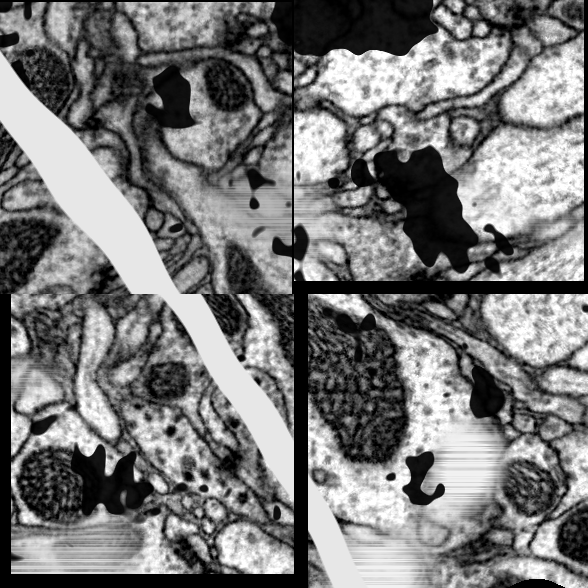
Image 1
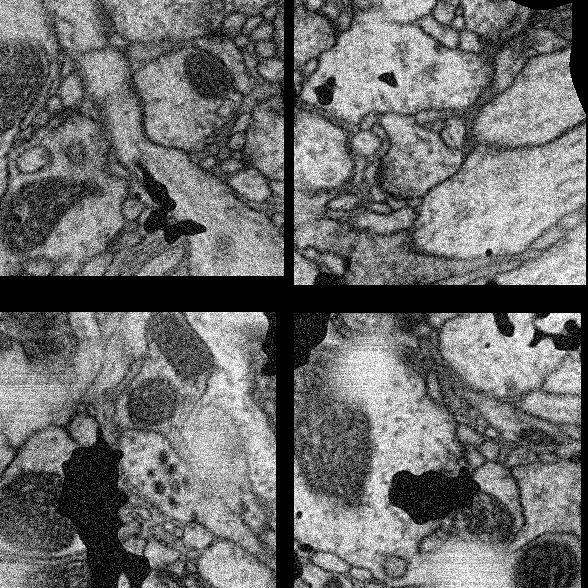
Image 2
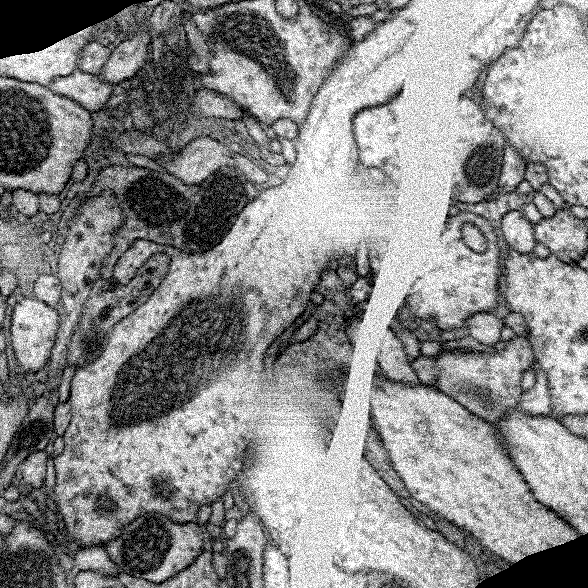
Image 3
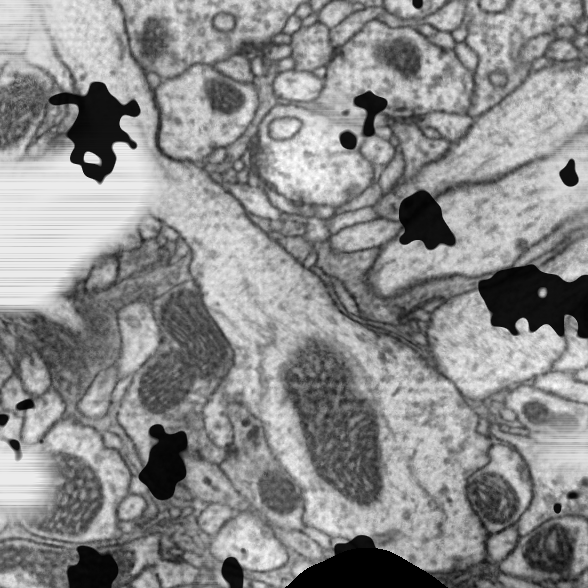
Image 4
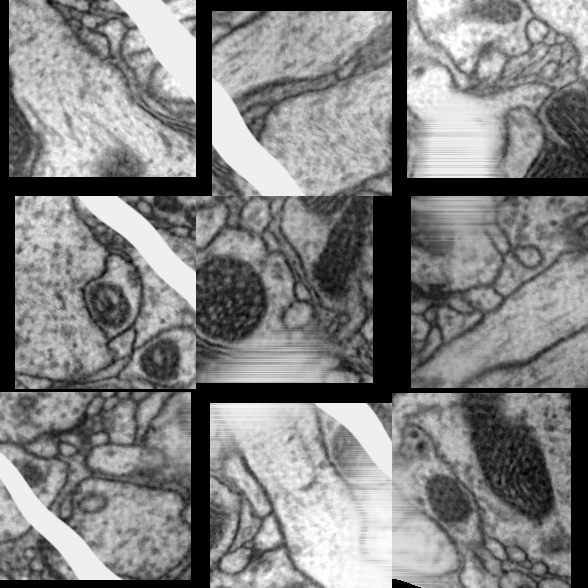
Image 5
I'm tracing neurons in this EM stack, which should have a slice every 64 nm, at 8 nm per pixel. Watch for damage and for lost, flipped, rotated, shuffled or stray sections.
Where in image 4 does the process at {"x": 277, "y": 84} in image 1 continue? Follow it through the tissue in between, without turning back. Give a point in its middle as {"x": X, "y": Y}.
{"x": 294, "y": 86}

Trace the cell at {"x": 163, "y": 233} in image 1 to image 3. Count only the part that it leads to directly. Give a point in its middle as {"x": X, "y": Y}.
{"x": 289, "y": 152}

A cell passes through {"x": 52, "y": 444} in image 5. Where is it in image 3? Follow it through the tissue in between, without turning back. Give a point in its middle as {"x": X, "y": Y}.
{"x": 512, "y": 168}

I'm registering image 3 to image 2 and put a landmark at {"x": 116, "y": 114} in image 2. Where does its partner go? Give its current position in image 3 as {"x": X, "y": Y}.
{"x": 361, "y": 78}

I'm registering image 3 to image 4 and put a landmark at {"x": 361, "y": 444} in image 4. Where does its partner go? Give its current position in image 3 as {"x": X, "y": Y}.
{"x": 152, "y": 402}

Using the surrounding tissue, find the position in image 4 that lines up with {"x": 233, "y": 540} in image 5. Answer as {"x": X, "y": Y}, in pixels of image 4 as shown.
{"x": 40, "y": 122}

